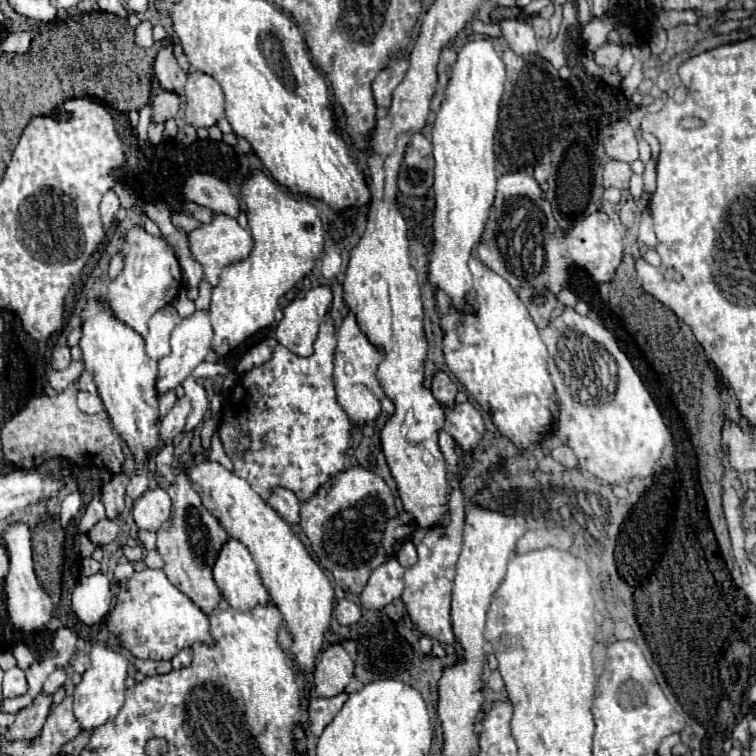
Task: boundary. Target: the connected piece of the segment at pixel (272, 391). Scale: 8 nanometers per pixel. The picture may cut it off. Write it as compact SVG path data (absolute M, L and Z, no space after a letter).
M326 317L320 325L320 333L316 337L316 349L310 357L298 357L290 353L286 347L276 345L270 361L260 367L244 373L232 391L224 395L224 405L220 413L218 435L226 455L234 463L234 473L246 479L252 489L268 501L274 489L290 489L300 503L308 501L330 477L336 477L344 469L346 451L350 447L350 421L346 413L336 403L334 381L332 381L332 359L336 349L334 325L330 317Z

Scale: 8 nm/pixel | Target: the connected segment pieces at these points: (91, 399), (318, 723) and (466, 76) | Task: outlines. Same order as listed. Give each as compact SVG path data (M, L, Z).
M78 391L78 407L80 407L84 413L100 413L100 411L104 411L102 399L96 397L96 395L84 393L84 391Z
M340 693L330 699L310 697L310 701L308 701L308 721L310 721L308 733L318 737L324 731L324 727L334 719L334 715L342 709L346 699L348 699L346 693Z
M474 39L468 41L460 53L458 61L454 63L450 83L446 87L446 95L442 107L436 115L432 127L432 143L434 143L434 195L436 195L436 209L434 209L434 223L432 223L432 251L428 255L428 281L434 291L444 291L454 309L474 311L466 305L466 293L472 289L472 275L468 269L468 259L472 257L478 241L482 239L484 225L490 217L490 205L494 203L496 193L496 156L494 154L494 140L496 125L498 125L498 109L502 91L506 89L506 65L502 63L500 55L494 51L490 39Z

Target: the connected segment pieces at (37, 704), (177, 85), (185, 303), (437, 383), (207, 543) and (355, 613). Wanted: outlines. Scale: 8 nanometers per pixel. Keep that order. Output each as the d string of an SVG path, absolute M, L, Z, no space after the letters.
M40 693L32 705L24 707L16 713L16 721L4 733L6 741L32 741L42 731L42 725L50 713L52 695Z
M166 45L160 49L154 61L154 75L160 83L162 91L178 93L180 97L184 95L184 85L186 85L186 73L178 67L176 57L172 55L172 45Z
M182 291L182 293L172 301L172 305L176 307L176 311L178 311L182 317L190 317L190 315L196 311L194 303L186 297L186 291Z
M436 371L434 373L434 379L432 379L432 387L430 387L432 395L444 403L444 405L452 405L454 403L454 397L458 393L458 387L456 383L444 373L444 371Z
M180 471L174 477L174 483L168 487L168 495L172 499L172 515L162 529L158 529L158 553L164 561L164 573L170 577L170 583L178 587L194 605L198 605L206 615L210 615L222 595L214 583L212 567L218 557L222 545L230 539L230 535L222 529L218 519L202 505L200 495L194 491L188 475Z
M338 599L334 615L336 615L336 619L338 619L340 625L348 627L348 625L356 623L362 613L360 613L360 607L354 601L350 601L350 599Z

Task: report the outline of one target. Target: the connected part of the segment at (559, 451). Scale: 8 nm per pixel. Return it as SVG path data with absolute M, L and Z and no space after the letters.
M560 445L560 447L552 449L550 455L554 457L554 461L558 461L558 463L564 465L564 467L574 467L574 465L576 465L576 457L574 457L572 449L566 447L566 445Z

